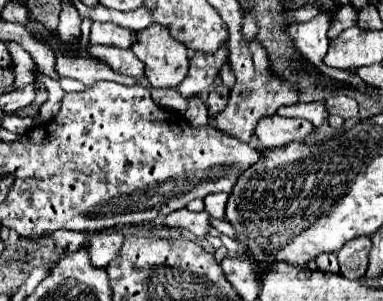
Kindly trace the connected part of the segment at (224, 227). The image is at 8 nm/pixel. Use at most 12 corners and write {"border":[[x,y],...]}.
{"border":[[211,218],[213,228],[227,234],[231,240],[237,240],[235,228],[227,220]]}

